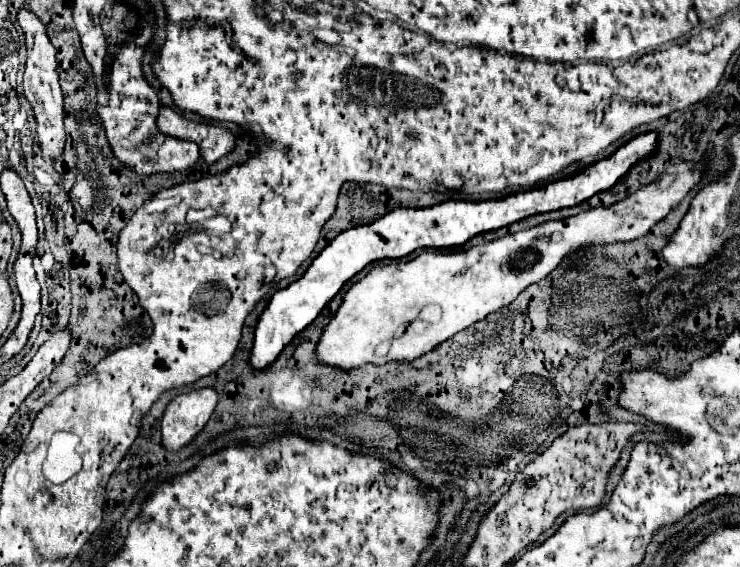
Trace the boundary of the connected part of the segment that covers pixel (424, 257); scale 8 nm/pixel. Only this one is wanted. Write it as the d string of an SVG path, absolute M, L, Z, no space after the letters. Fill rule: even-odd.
M707 160L701 162L679 162L669 166L655 182L639 188L635 194L611 206L591 208L563 220L549 220L545 224L533 226L525 232L507 234L483 246L473 246L467 250L439 254L433 250L421 252L409 262L391 262L387 266L375 266L365 278L357 280L343 298L343 304L325 326L325 332L317 344L317 358L339 370L349 370L365 362L385 364L391 360L415 360L467 326L483 320L485 316L509 306L527 286L537 284L537 278L547 278L565 256L583 250L585 246L605 246L615 242L631 242L645 236L657 222L661 222L679 202L697 186L707 170Z

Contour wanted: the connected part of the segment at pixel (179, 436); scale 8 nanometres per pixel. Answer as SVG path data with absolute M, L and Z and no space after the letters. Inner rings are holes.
M211 386L177 394L167 404L167 410L163 414L163 446L175 452L183 448L187 442L191 442L213 414L217 398L219 396L215 388Z

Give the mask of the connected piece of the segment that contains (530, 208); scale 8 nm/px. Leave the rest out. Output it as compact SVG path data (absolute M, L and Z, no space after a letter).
M645 132L629 140L625 146L621 146L613 156L603 158L595 162L593 166L587 166L585 170L555 180L551 184L545 184L535 190L509 194L499 200L483 200L483 202L467 202L467 200L447 200L429 208L395 208L375 220L367 226L355 226L345 232L341 232L307 268L307 272L289 284L283 290L277 290L265 308L265 312L259 318L257 330L255 330L255 344L249 364L255 370L267 368L271 360L293 340L295 334L305 330L327 306L329 300L343 288L343 284L353 278L357 272L361 272L367 264L385 260L385 258L403 258L411 254L417 248L453 248L461 246L467 240L471 240L477 234L497 230L503 226L509 226L513 222L519 222L527 216L559 210L565 206L577 206L579 202L589 200L591 196L609 190L621 176L629 172L633 164L637 164L643 158L649 158L655 154L659 144L659 138L655 132Z

